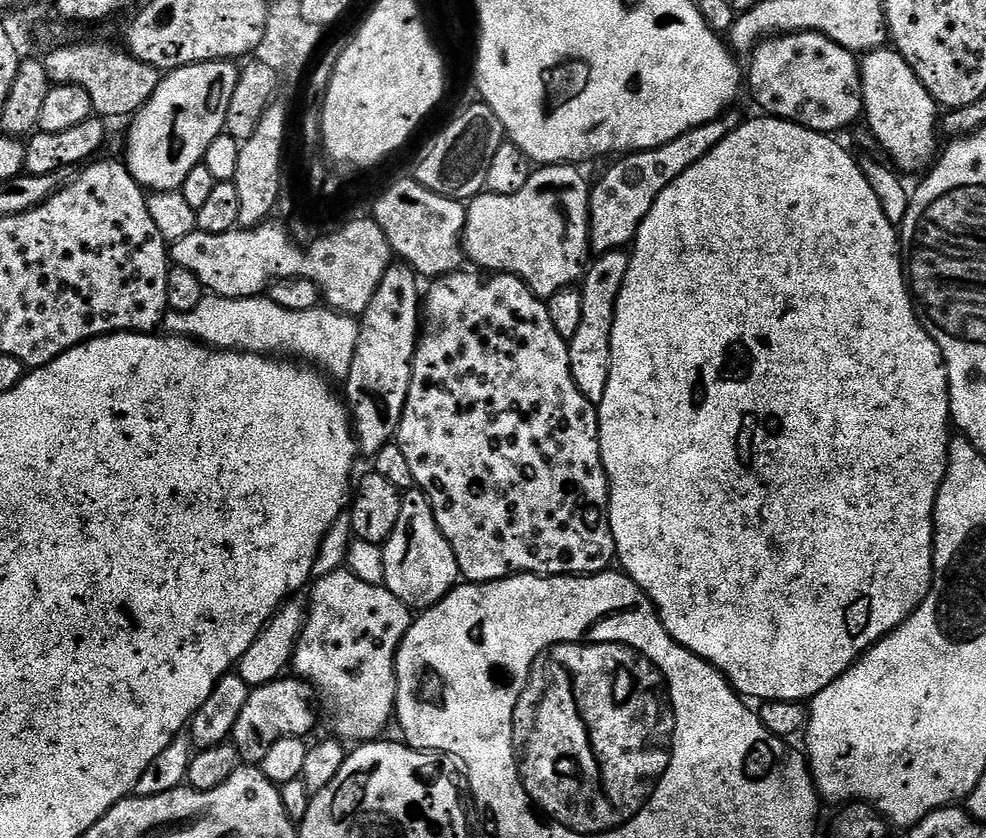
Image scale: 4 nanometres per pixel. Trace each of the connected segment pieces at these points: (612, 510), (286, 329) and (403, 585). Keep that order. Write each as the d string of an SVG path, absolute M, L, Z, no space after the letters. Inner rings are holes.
M769 115L760 119L764 120L745 119L725 140L718 142L718 146L714 146L703 158L694 162L694 166L690 166L681 176L674 178L674 182L666 186L662 194L656 196L654 206L648 211L636 232L635 241L630 248L626 278L618 294L612 323L612 361L606 382L606 394L602 394L602 402L598 406L600 457L604 463L604 472L608 475L608 521L616 543L616 560L624 575L629 576L648 595L648 601L659 612L660 621L664 623L674 642L686 646L686 650L698 654L698 658L715 666L741 697L753 696L756 702L808 702L819 692L826 690L830 682L838 679L881 638L896 631L928 597L932 585L932 515L936 513L938 490L948 469L948 428L950 429L952 407L948 393L948 368L944 365L940 347L934 342L934 338L930 338L916 314L914 300L910 295L910 284L906 279L906 265L902 259L897 229L886 218L882 202L878 202L878 194L870 190L870 182L866 182L866 174L860 169L857 157L852 157L836 141L839 139L833 138L827 132L815 132L801 124L777 120Z
M208 294L193 312L185 313L182 320L183 331L201 344L221 350L295 358L315 366L332 378L346 378L350 374L350 362L354 362L354 346L358 346L360 333L355 316L345 316L327 306L310 310L286 310L263 295L228 300L225 296Z
M408 490L401 495L398 522L384 541L382 549L385 566L382 579L384 587L413 609L431 608L433 604L444 599L461 579L454 550L450 542L446 542L434 518L430 502L419 490Z

